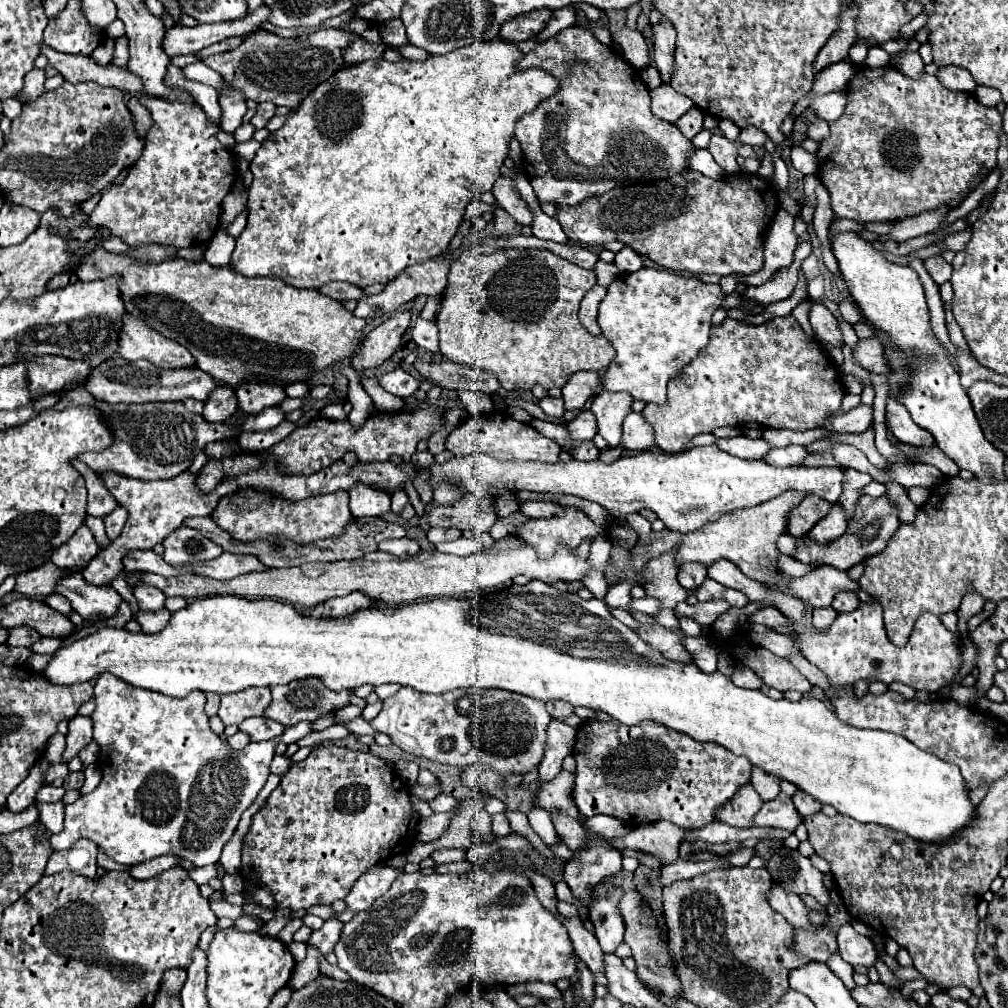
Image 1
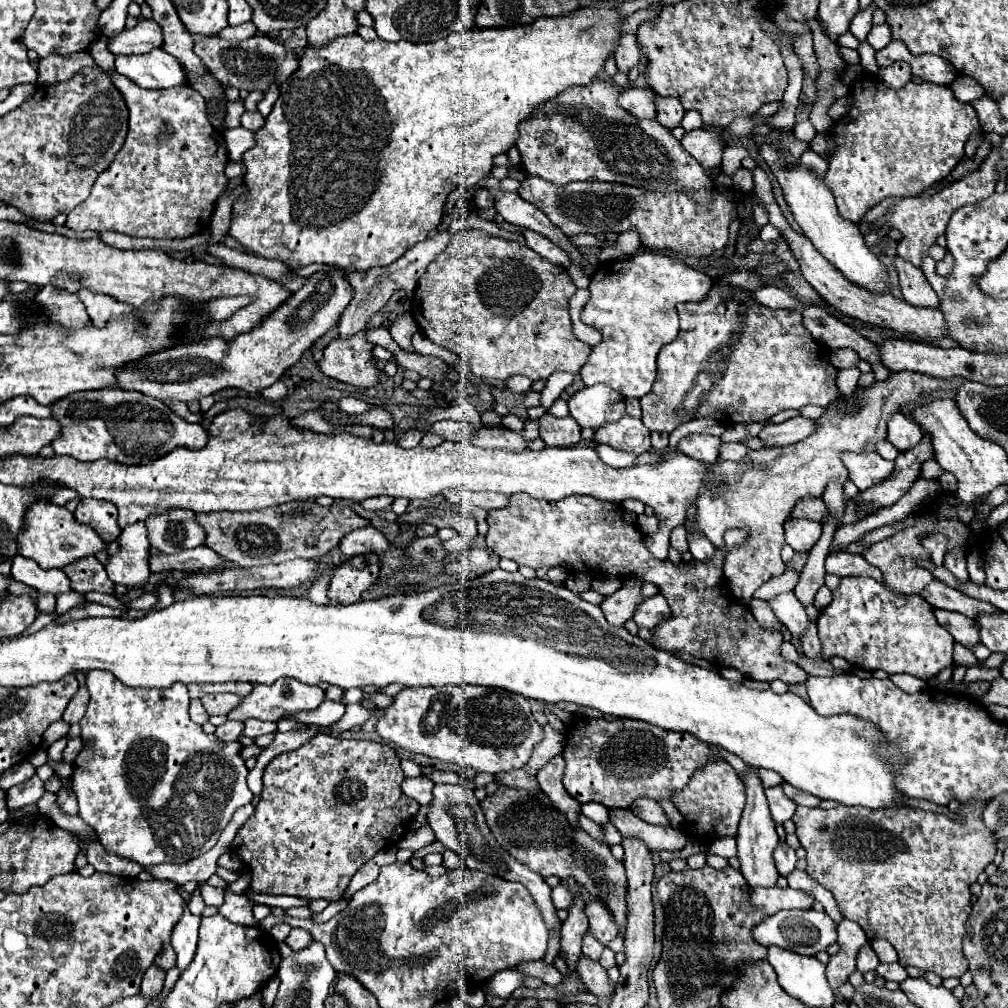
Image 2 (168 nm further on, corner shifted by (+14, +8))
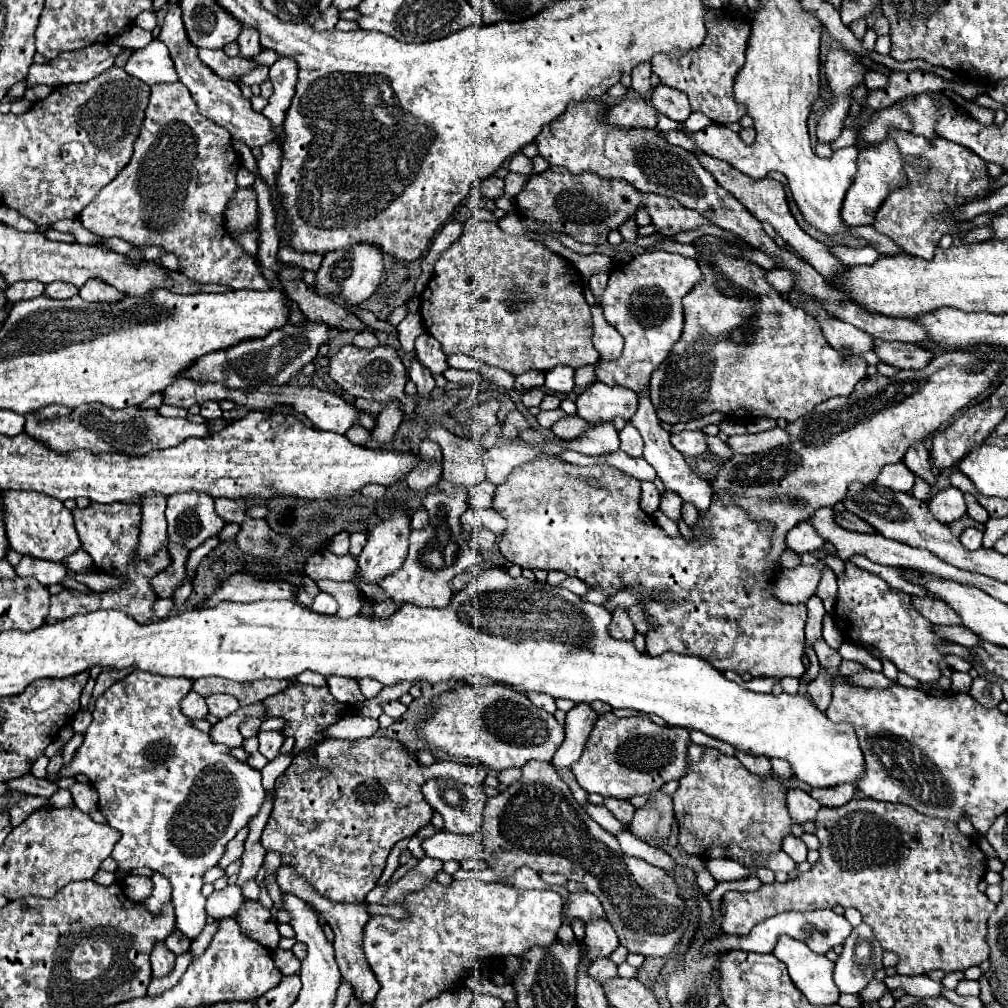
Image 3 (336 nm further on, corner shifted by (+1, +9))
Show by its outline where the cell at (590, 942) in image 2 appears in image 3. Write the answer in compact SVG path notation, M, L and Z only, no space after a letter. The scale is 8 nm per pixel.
M601 958L601 960L593 962L587 972L591 978L595 978L603 986L607 980L617 976L617 966L613 962L609 962L609 958Z

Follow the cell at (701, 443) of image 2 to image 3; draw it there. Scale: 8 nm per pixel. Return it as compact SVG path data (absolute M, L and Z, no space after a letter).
M683 430L683 432L677 432L677 434L671 434L671 444L683 456L703 456L707 452L707 444L705 444L703 432Z

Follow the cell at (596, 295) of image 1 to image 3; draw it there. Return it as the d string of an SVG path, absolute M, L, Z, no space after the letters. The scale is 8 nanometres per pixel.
M595 304L591 312L593 312L593 346L599 352L599 360L609 362L619 358L623 352L623 336L605 320L599 304Z

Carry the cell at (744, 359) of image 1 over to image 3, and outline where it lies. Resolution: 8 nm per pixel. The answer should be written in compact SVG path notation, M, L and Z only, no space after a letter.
M705 234L701 236L697 242L695 242L695 248L697 248L697 262L699 262L699 268L701 268L701 274L703 274L703 280L685 296L683 300L683 308L685 308L685 328L683 328L683 334L681 338L677 340L677 344L673 346L673 350L669 352L669 356L663 360L663 364L659 364L659 368L651 374L651 384L649 384L649 390L651 390L651 400L653 400L653 406L657 408L657 416L661 422L669 422L669 424L677 424L677 422L689 422L689 420L695 420L695 418L701 418L705 414L713 414L713 412L721 412L721 414L727 414L727 416L735 416L739 420L747 420L747 418L759 418L759 416L765 416L765 418L785 418L787 422L795 422L797 418L805 416L807 412L811 412L817 404L833 398L833 396L849 396L855 388L855 384L865 378L865 360L861 356L841 356L841 352L833 350L819 324L807 316L801 308L795 308L791 306L787 300L781 298L781 294L765 280L765 270L761 266L757 266L755 262L751 262L749 258L745 256L729 256L723 252L725 246L731 246L731 248L743 248L743 250L751 250L749 244L745 242L729 242L729 240L723 240L723 238L717 238L717 236L711 236L711 234Z

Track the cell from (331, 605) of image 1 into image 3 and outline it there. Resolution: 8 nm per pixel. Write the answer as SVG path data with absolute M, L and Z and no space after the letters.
M397 506L389 518L375 524L367 534L367 544L359 554L359 580L377 582L401 568L409 548L409 516L405 506Z

